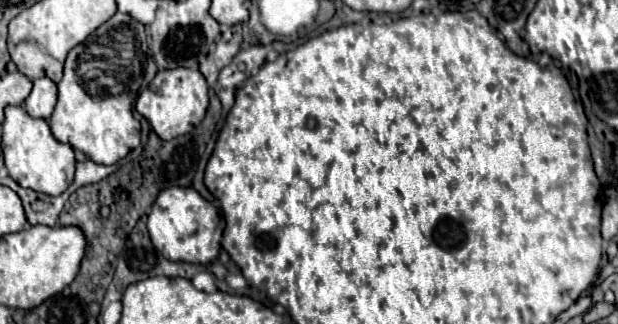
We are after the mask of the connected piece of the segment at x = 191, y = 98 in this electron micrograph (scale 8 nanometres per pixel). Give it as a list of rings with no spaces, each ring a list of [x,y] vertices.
[[[185,67],[173,71],[159,71],[155,79],[149,83],[149,87],[143,89],[137,97],[135,109],[151,123],[153,131],[163,141],[171,141],[179,135],[187,135],[193,127],[197,127],[203,121],[209,105],[208,92],[207,81],[199,71]]]

